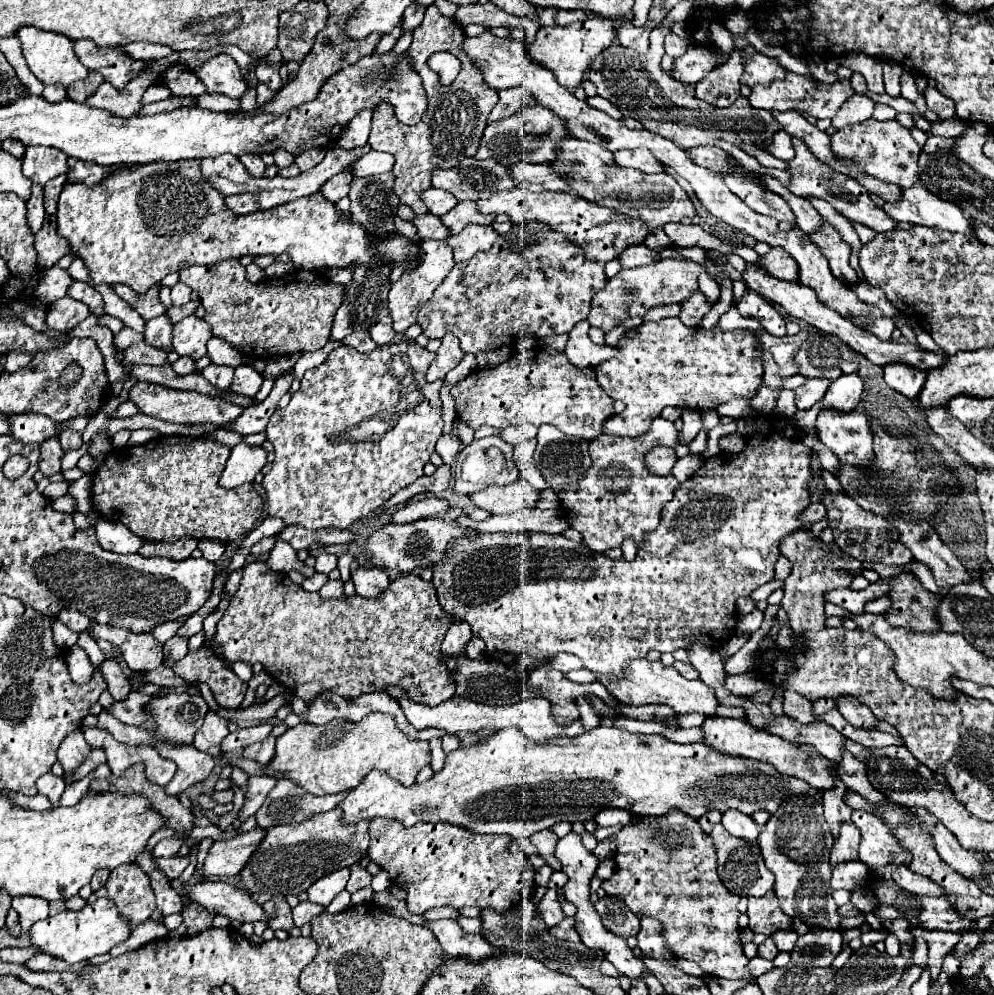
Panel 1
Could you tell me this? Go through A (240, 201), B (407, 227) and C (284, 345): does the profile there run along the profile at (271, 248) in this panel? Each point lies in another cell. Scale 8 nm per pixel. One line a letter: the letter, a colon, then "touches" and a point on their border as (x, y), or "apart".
A: touches (235, 212)
B: touches (408, 239)
C: touches (207, 264)

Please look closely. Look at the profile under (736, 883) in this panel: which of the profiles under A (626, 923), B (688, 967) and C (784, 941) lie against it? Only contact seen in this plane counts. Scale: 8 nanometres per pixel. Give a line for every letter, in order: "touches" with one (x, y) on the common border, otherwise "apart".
A: apart
B: apart
C: apart

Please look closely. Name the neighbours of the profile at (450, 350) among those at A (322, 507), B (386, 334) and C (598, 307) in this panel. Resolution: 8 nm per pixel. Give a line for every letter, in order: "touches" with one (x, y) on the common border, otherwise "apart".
A: touches (427, 369)
B: apart
C: apart

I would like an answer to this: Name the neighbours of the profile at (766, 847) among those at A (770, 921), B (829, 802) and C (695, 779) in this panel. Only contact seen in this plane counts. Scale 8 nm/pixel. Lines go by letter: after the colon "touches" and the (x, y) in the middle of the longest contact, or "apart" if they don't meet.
A: touches (779, 905)
B: touches (826, 820)
C: touches (794, 794)

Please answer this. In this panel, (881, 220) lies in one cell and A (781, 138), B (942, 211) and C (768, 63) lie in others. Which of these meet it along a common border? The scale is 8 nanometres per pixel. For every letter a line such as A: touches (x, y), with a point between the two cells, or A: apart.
A: touches (793, 148)
B: touches (889, 215)
C: apart

